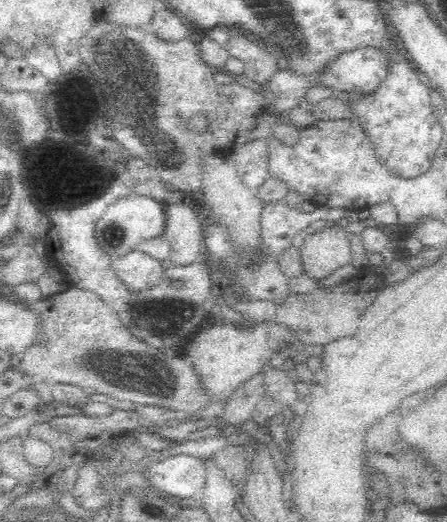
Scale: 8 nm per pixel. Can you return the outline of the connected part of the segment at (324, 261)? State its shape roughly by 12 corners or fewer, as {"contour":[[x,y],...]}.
{"contour":[[315,226],[297,249],[303,277],[327,278],[352,263],[344,228]]}

